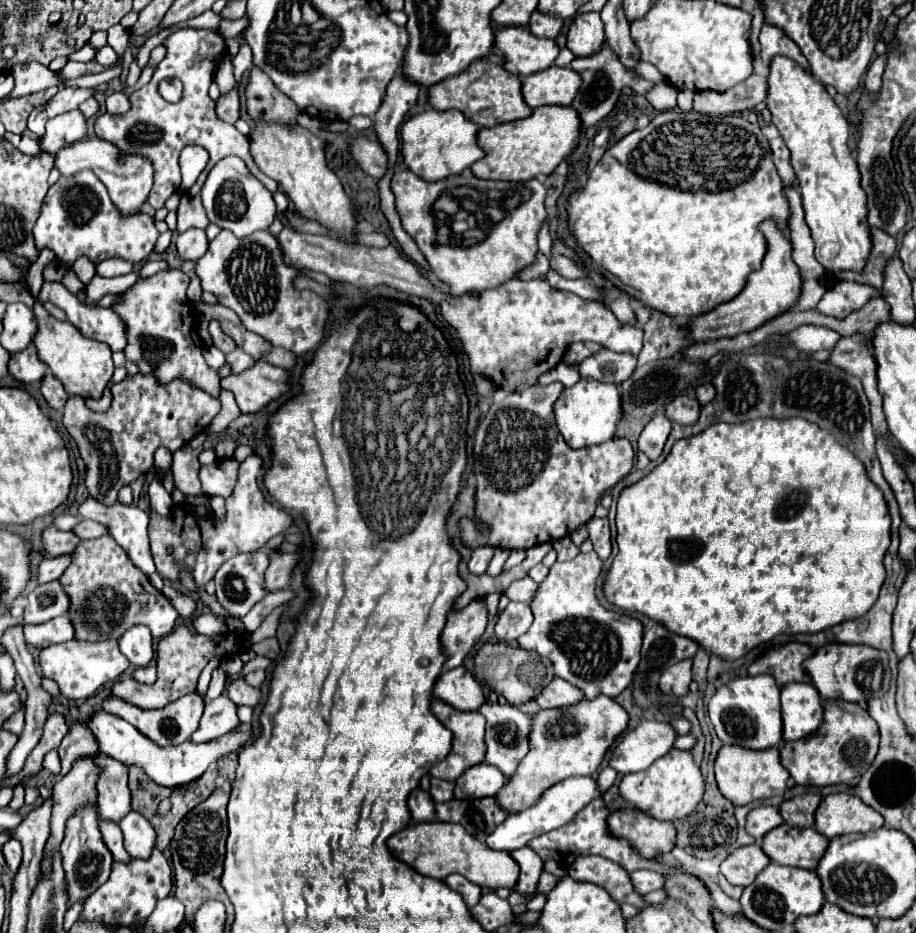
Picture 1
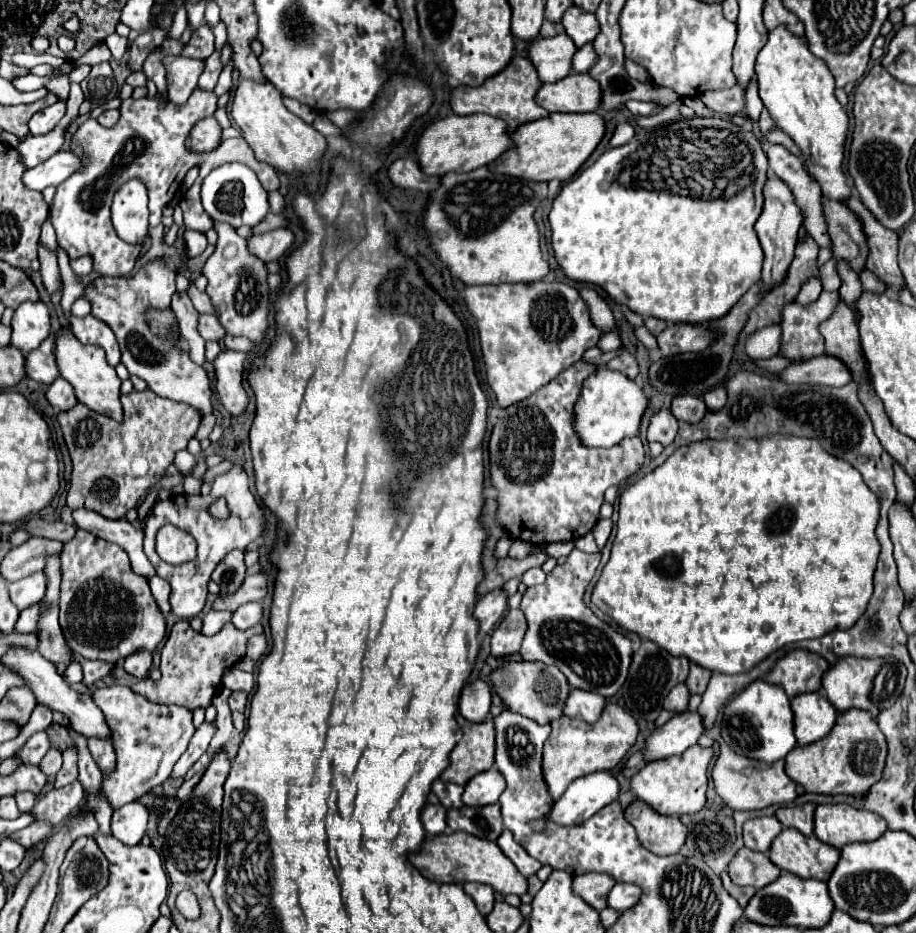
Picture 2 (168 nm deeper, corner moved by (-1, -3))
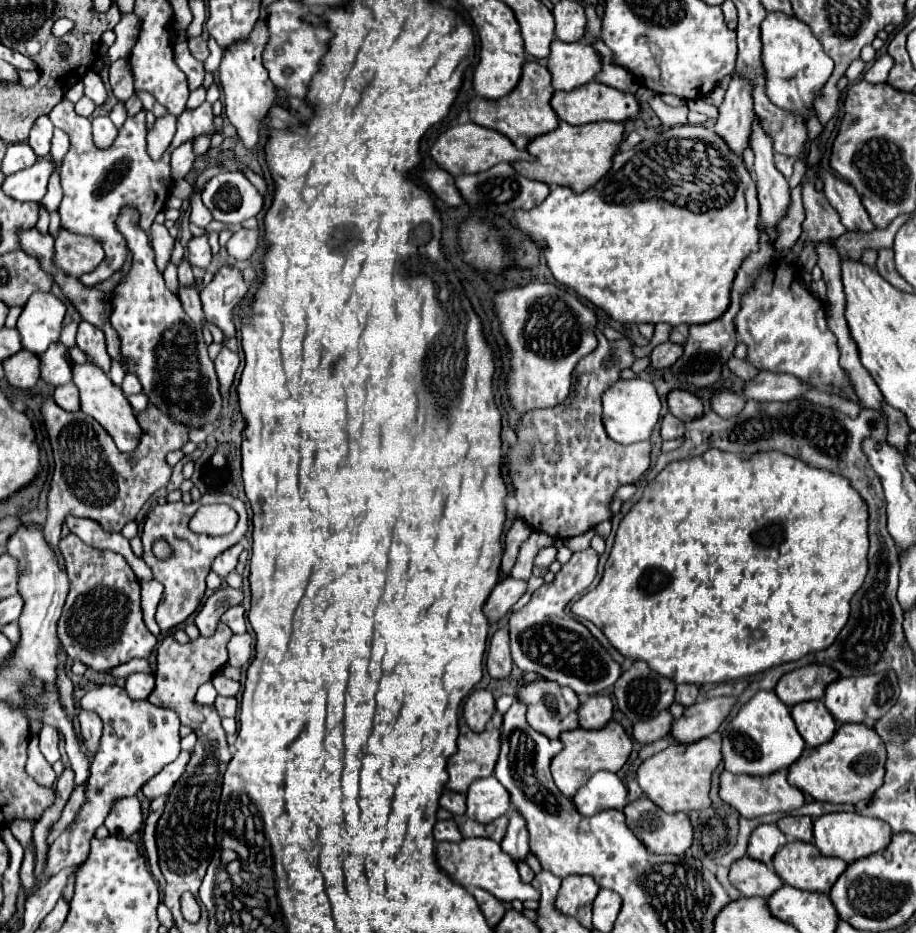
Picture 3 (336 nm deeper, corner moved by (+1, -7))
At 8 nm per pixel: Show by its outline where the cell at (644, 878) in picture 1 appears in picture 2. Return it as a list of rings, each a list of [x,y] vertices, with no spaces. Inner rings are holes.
[[[617,883],[617,887],[611,889],[607,903],[617,911],[625,911],[631,909],[639,901],[639,897],[641,897],[641,887],[633,883]]]

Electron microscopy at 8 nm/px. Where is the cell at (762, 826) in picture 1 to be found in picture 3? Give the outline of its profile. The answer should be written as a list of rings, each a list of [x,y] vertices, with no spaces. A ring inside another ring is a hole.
[[[759,825],[751,839],[749,839],[749,847],[747,847],[747,855],[751,859],[757,859],[765,865],[771,865],[773,855],[787,843],[787,837],[779,831],[777,825]]]

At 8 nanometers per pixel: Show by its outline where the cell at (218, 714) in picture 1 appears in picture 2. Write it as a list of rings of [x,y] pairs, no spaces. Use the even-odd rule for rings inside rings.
[[[205,721],[205,723],[195,731],[195,735],[193,735],[187,751],[181,755],[181,759],[179,759],[177,765],[173,767],[173,775],[171,775],[171,777],[183,777],[183,775],[193,767],[193,763],[195,763],[195,761],[205,753],[205,749],[209,747],[209,741],[211,741],[211,737],[215,735],[215,731],[217,731],[215,721],[211,721],[211,723]]]

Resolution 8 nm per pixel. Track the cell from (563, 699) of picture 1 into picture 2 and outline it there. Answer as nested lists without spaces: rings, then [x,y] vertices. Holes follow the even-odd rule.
[[[571,689],[569,699],[565,701],[565,707],[563,707],[563,715],[593,723],[599,719],[603,705],[605,705],[605,699],[601,695],[591,693],[591,691]]]

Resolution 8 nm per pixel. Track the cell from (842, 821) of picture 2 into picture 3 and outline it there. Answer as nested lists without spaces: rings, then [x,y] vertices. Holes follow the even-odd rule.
[[[827,813],[813,821],[813,841],[815,841],[815,847],[821,851],[821,855],[839,857],[847,863],[853,863],[857,859],[869,857],[885,849],[891,843],[891,835],[893,833],[891,833],[891,827],[887,827],[887,823],[873,817],[857,815],[857,813]]]

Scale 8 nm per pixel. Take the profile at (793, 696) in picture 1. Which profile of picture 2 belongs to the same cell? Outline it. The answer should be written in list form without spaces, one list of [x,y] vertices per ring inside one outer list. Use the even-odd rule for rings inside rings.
[[[821,691],[801,693],[791,699],[795,715],[797,745],[809,745],[825,737],[837,719],[837,709],[825,699]]]

